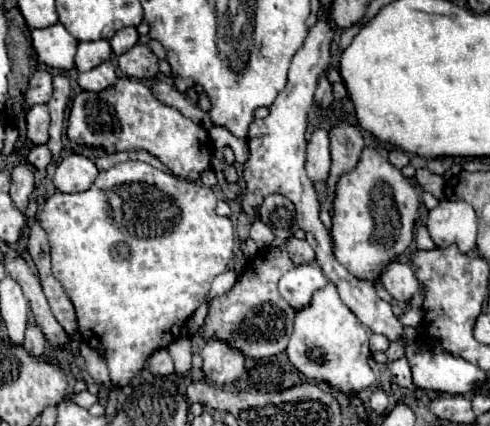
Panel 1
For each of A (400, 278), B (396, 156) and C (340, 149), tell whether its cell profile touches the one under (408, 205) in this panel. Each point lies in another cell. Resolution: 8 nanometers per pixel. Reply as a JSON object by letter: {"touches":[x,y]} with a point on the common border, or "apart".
{"A":{"touches":[384,267]},"B":{"touches":[392,164]},"C":{"touches":[347,172]}}

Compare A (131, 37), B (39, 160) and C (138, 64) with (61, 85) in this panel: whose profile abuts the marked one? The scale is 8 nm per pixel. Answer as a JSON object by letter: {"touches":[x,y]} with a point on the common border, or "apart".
{"A":"apart","B":{"touches":[50,152]},"C":"apart"}

